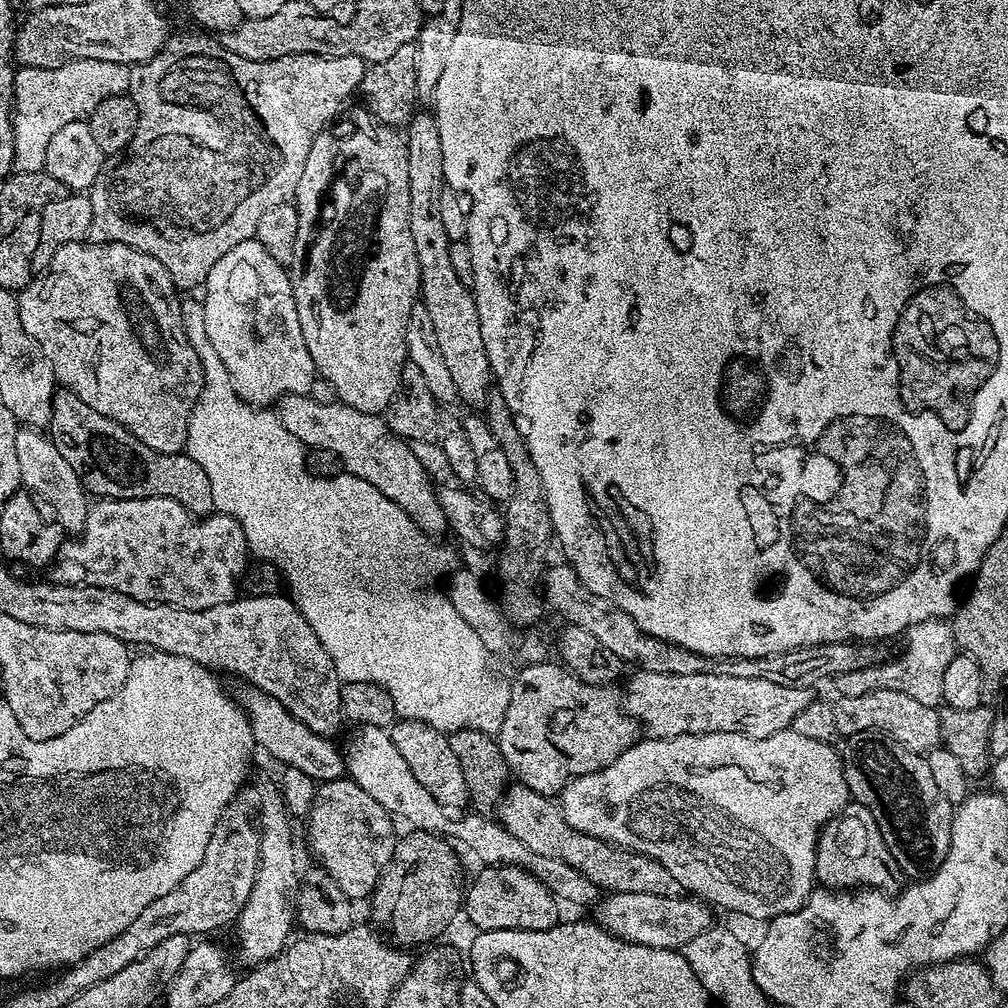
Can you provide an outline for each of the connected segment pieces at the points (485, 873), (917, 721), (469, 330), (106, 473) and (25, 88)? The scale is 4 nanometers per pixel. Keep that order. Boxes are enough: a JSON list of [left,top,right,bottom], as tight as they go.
[[462,864,561,932],[834,690,941,754],[406,111,493,405],[47,386,214,518],[12,60,110,172]]

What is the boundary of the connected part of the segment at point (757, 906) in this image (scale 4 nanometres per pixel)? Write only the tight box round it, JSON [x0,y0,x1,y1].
[558,731,850,922]

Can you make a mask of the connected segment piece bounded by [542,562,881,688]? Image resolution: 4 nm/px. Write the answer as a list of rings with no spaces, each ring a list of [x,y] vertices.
[[[559,562],[553,566],[545,567],[542,577],[542,599],[549,609],[552,608],[561,616],[561,621],[582,626],[602,646],[614,650],[618,658],[625,665],[635,666],[642,672],[654,674],[730,674],[730,678],[766,678],[766,682],[774,682],[777,686],[798,686],[799,688],[812,688],[819,680],[835,678],[842,674],[850,674],[854,670],[866,670],[881,659],[880,652],[875,643],[853,642],[843,640],[833,644],[819,644],[798,650],[786,650],[782,654],[773,656],[703,656],[648,636],[640,629],[638,624],[614,602],[604,596],[594,594],[582,586],[578,574],[567,562]]]

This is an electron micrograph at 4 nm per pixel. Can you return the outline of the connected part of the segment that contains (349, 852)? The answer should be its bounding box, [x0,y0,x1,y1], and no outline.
[306,778,398,901]

